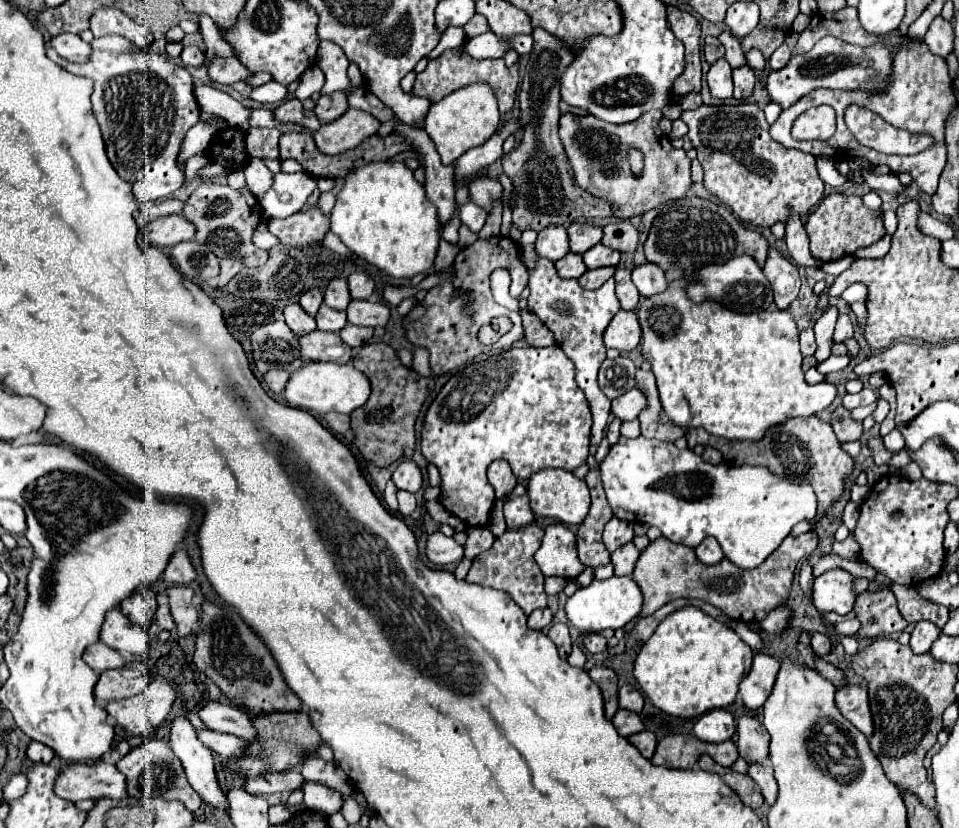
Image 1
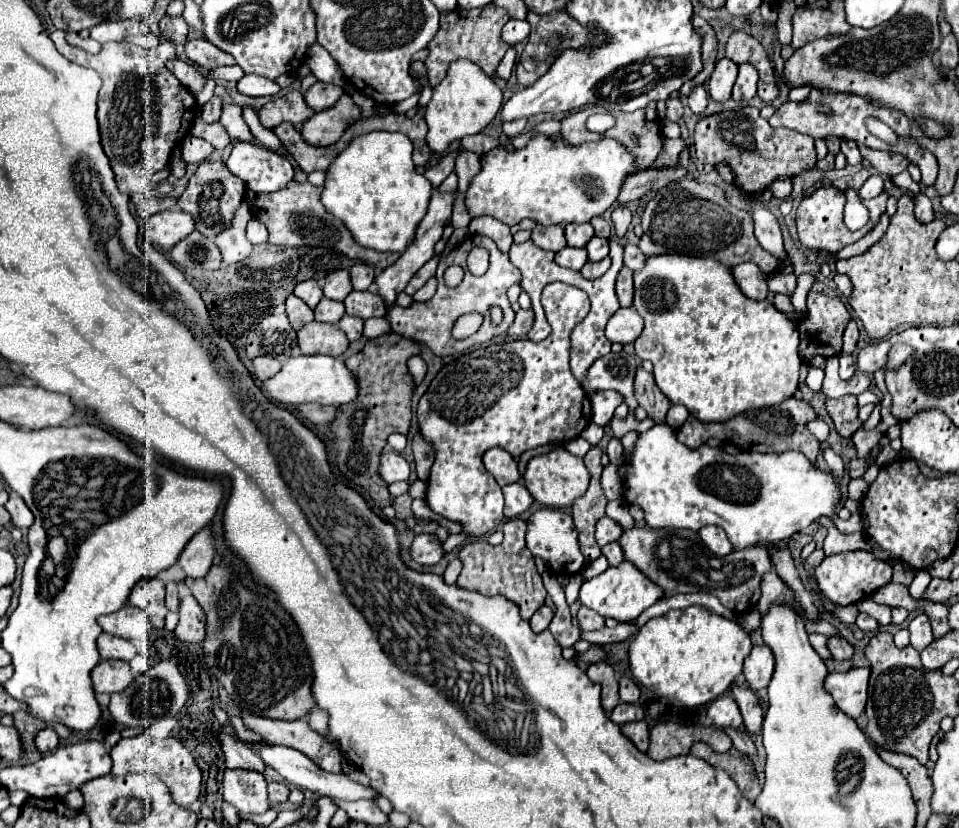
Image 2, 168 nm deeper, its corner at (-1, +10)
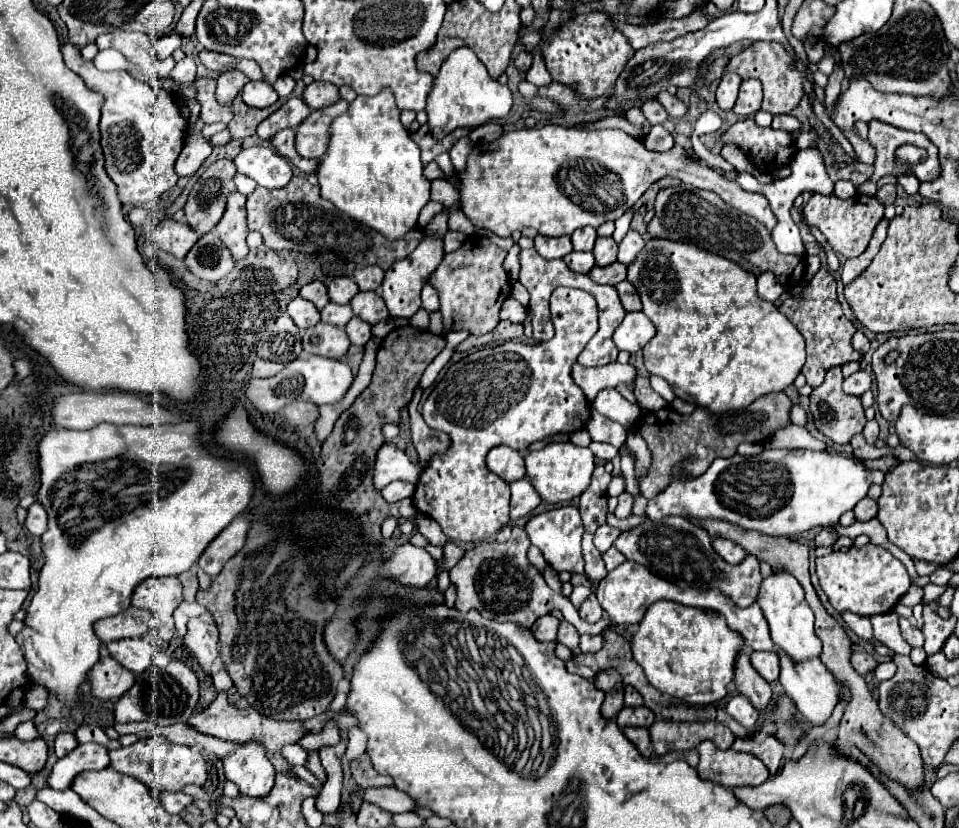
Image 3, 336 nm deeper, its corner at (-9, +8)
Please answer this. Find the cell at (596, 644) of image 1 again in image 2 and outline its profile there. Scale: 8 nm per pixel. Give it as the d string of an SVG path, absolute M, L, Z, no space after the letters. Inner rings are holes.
M580 608L578 610L578 626L582 632L590 632L590 630L596 630L596 628L602 628L604 626L604 618L588 608Z

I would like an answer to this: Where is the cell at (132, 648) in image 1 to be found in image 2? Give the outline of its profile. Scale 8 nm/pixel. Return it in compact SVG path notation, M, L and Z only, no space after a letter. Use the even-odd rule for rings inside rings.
M122 606L118 612L114 614L106 614L98 618L98 624L102 626L104 632L108 634L116 634L120 638L138 642L138 640L146 640L152 632L152 624L148 620L148 616L134 606Z

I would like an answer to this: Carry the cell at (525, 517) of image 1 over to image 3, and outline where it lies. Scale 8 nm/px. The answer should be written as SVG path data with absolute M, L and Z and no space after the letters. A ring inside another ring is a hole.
M528 478L512 482L510 493L510 518L512 520L526 516L528 512L532 512L540 504L540 496L538 496L538 492L534 490L534 486L530 484Z

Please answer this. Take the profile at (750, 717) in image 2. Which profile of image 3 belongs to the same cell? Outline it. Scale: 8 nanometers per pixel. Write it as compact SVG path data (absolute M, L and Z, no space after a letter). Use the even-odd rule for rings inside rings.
M750 650L738 652L734 664L734 684L740 694L748 696L748 700L756 710L764 710L772 700L770 684L764 682L764 678L750 664Z

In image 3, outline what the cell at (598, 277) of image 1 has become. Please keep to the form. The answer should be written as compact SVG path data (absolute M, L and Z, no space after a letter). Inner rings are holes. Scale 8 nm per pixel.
M614 262L610 266L594 266L588 276L598 282L598 284L610 284L610 286L616 286L618 282L626 280L626 266L620 264L620 262Z

